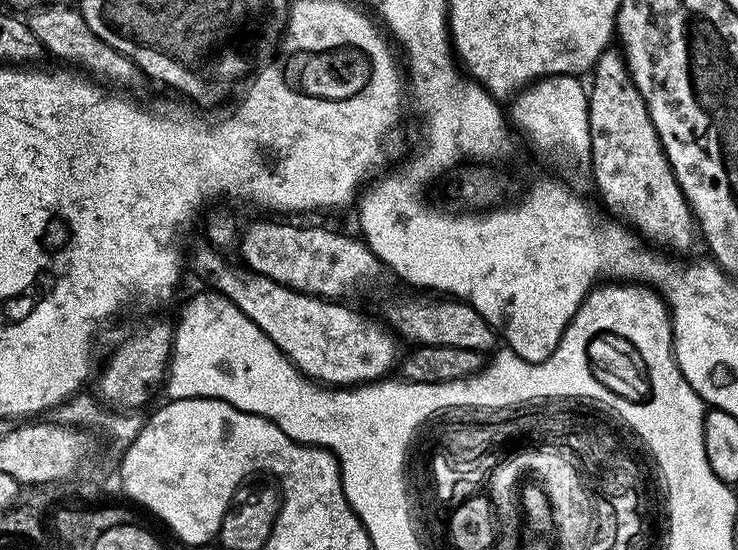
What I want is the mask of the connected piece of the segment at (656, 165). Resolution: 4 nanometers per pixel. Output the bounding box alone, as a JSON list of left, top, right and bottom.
[588,46,694,254]

